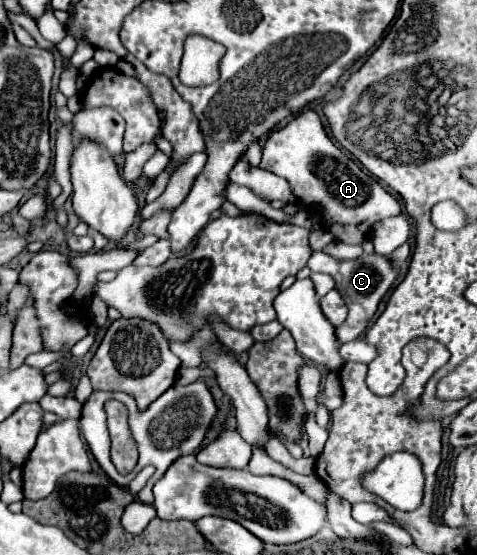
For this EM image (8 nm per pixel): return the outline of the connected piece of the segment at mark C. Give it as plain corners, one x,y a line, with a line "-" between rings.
314,252
310,262
308,262
308,268
312,272
324,272
324,274
332,276
334,282
336,282
336,288
340,290
340,294
346,296
348,318
340,328
336,328
336,334
338,334
340,342
356,340
366,332
366,328
368,328
370,320
374,318
374,312
376,312
382,296
388,292
388,288
392,286
392,282
398,276
398,270
400,270
388,256
382,256
378,252
362,254
356,260
342,260
342,262
328,256
326,252

